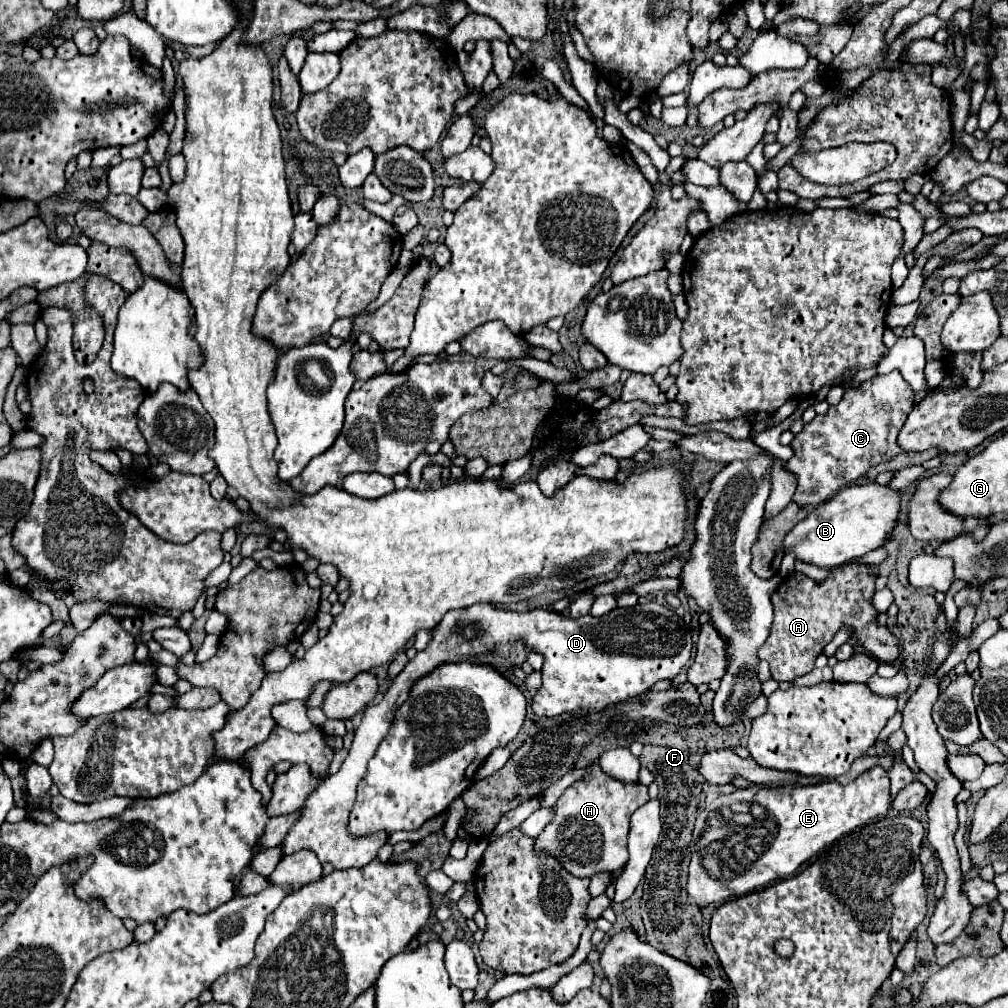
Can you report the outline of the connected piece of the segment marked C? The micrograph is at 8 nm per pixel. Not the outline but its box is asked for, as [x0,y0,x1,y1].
[785,371,913,505]

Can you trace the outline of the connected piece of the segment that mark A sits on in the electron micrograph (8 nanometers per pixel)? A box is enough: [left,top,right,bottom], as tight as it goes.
[759,565,899,681]

